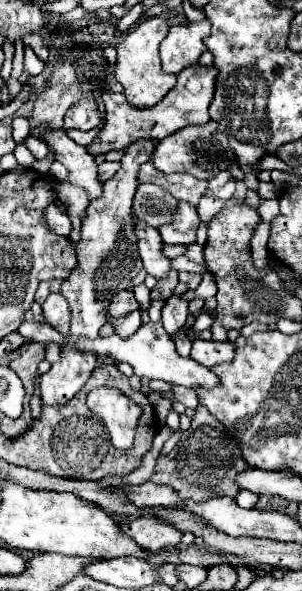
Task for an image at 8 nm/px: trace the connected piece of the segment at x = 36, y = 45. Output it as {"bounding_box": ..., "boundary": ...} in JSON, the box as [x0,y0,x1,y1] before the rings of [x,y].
{"bounding_box":[23,34,49,66],"boundary":[[[29,34],[29,36],[25,36],[23,38],[23,44],[25,46],[29,46],[35,54],[37,54],[37,58],[41,60],[41,62],[45,62],[45,66],[49,66],[49,52],[47,52],[47,46],[43,44],[43,40],[39,40],[41,36],[39,34]]]}

